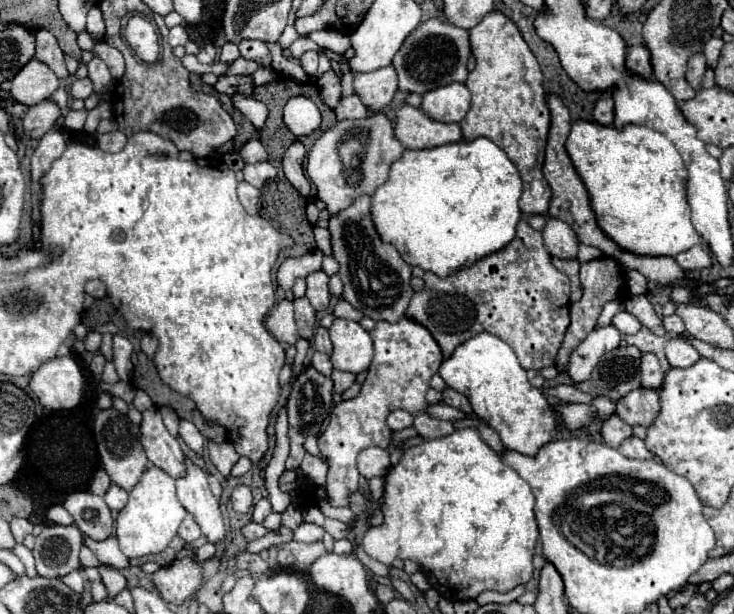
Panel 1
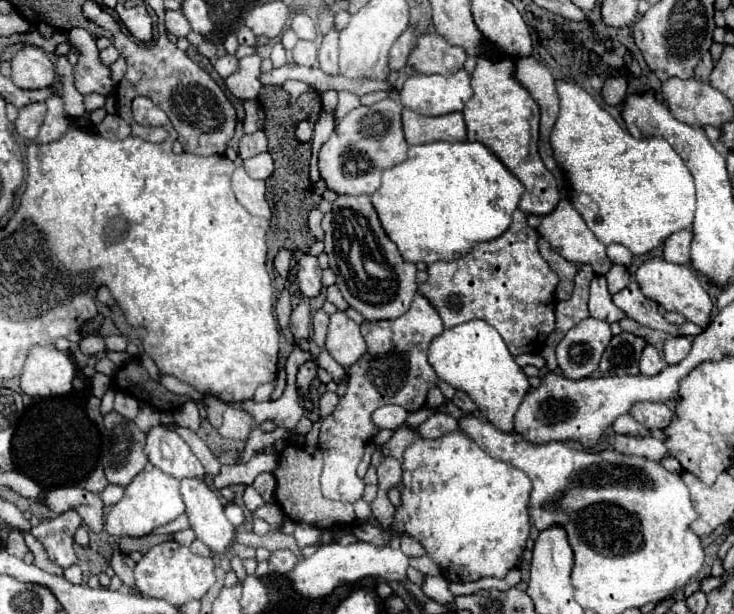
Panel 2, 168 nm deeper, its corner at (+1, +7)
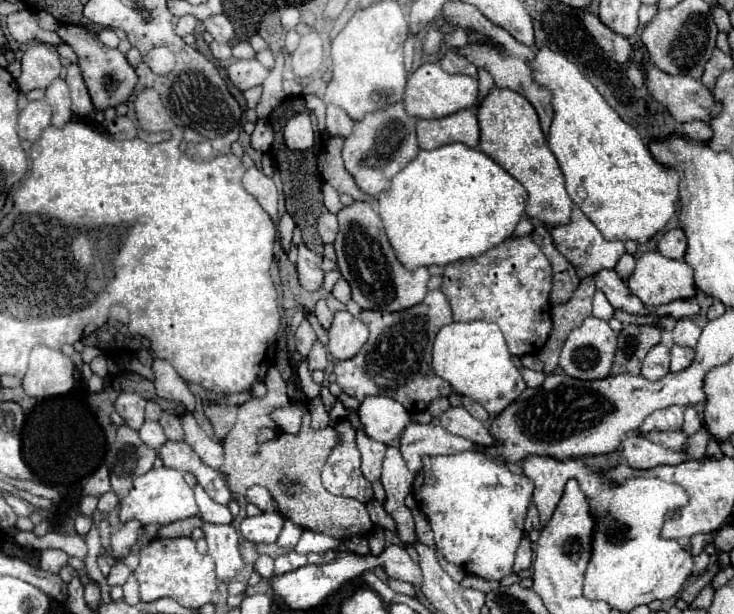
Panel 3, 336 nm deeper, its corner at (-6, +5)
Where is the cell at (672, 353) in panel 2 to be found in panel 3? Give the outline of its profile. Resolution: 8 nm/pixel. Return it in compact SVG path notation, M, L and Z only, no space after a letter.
M674 346L670 354L672 354L672 366L670 366L672 372L686 370L694 360L694 348L688 348L688 346Z

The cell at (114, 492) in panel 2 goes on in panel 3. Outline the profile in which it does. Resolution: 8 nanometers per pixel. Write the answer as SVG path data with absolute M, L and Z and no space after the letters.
M106 492L104 496L100 496L100 500L98 500L98 510L102 512L102 514L106 514L106 512L110 512L110 510L114 510L116 506L118 506L118 496L114 494L114 492Z

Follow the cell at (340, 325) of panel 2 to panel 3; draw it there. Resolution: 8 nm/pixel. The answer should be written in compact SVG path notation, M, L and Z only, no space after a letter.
M342 310L334 314L332 328L328 332L330 344L328 350L336 360L354 358L368 340L368 328L350 312Z

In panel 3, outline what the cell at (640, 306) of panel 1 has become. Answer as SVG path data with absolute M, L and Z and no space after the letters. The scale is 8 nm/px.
M600 270L596 276L596 288L602 290L608 298L608 302L618 308L618 310L624 310L628 314L650 314L648 308L640 302L640 298L636 298L628 286L618 278L618 274L614 270Z

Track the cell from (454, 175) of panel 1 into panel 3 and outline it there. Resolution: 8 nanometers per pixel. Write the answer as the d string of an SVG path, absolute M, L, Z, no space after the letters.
M446 144L436 150L420 150L418 156L392 178L390 188L378 196L378 212L396 256L408 270L414 270L418 266L446 266L456 260L476 258L492 246L498 246L514 234L516 224L525 213L526 202L526 188L482 150L464 144Z

